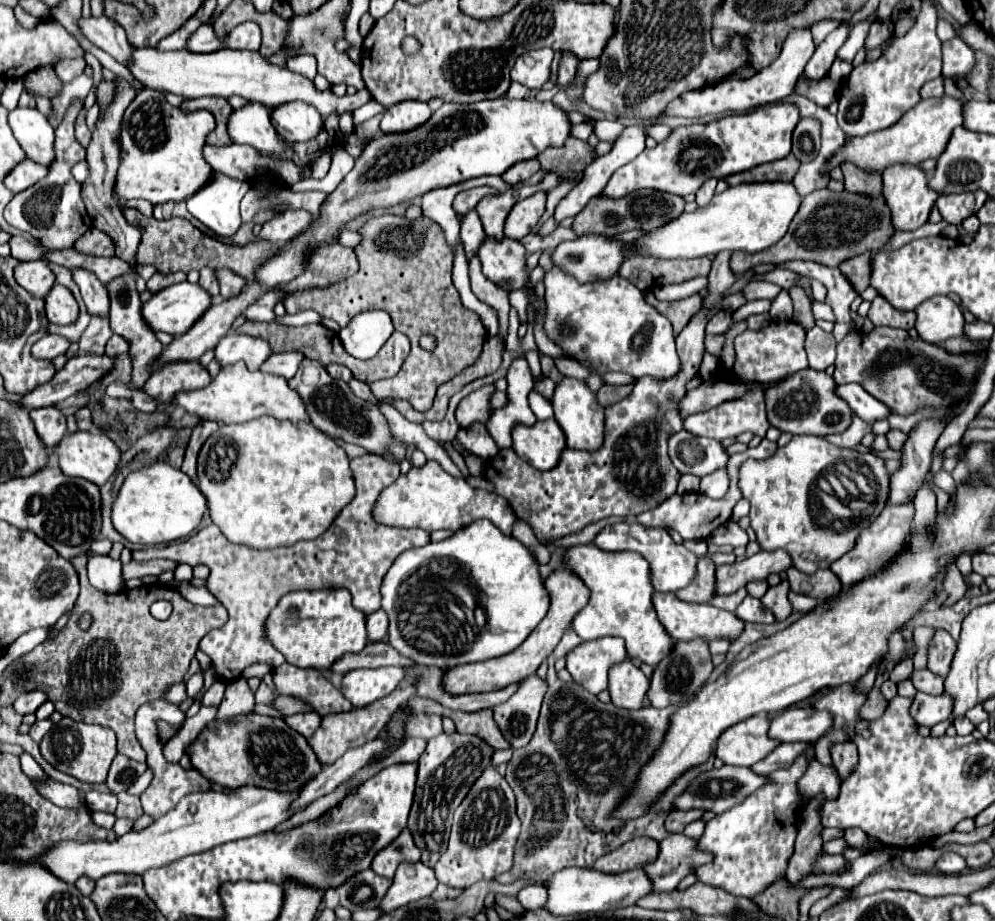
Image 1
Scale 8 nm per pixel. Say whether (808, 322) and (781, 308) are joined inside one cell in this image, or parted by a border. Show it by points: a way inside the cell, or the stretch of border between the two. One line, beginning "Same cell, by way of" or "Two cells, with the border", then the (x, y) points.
Two cells, with the border (789, 291), (794, 306), (794, 314), (792, 321)

